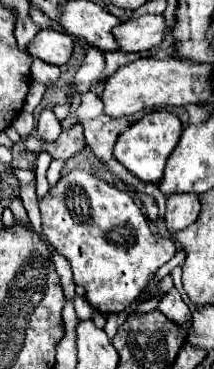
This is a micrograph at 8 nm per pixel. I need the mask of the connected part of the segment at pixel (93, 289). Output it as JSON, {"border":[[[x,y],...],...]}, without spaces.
{"border":[[[75,168],[63,174],[39,202],[39,208],[43,236],[69,260],[75,284],[85,288],[85,300],[101,314],[129,308],[157,270],[177,254],[173,240],[149,230],[147,218],[131,194],[87,170]]]}

